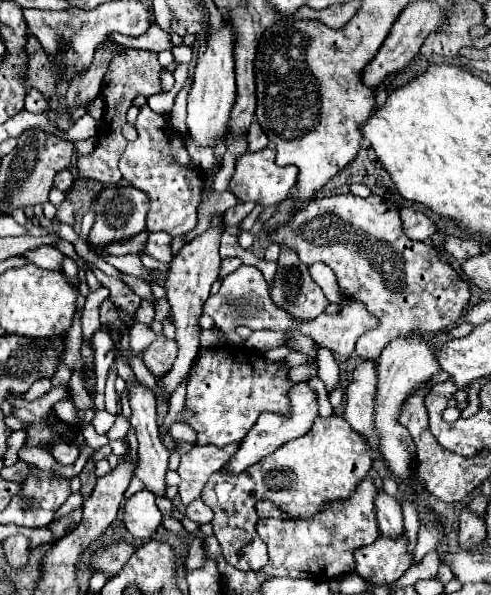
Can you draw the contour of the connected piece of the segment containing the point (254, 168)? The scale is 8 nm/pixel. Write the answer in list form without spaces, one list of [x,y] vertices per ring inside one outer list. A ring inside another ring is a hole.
[[[263,149],[263,151],[257,151],[257,153],[245,153],[237,161],[235,175],[231,179],[229,189],[239,201],[253,201],[257,205],[269,207],[269,205],[279,205],[283,199],[287,199],[295,181],[297,181],[297,169],[291,167],[291,165],[279,167],[275,163],[275,151]]]

